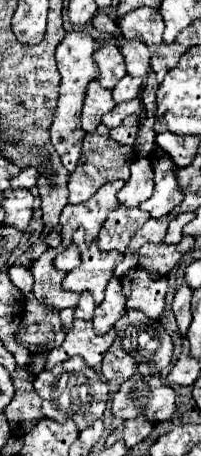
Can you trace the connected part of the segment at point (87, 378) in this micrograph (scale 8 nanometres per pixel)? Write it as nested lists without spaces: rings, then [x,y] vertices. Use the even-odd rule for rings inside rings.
[[[76,355],[64,363],[58,363],[54,369],[50,371],[42,371],[38,377],[36,377],[36,383],[34,383],[38,395],[42,397],[44,405],[42,405],[42,411],[46,417],[50,419],[56,419],[60,423],[72,419],[76,421],[78,425],[92,425],[96,419],[100,419],[106,411],[106,403],[108,403],[108,383],[104,383],[98,373],[86,365],[86,361]]]

